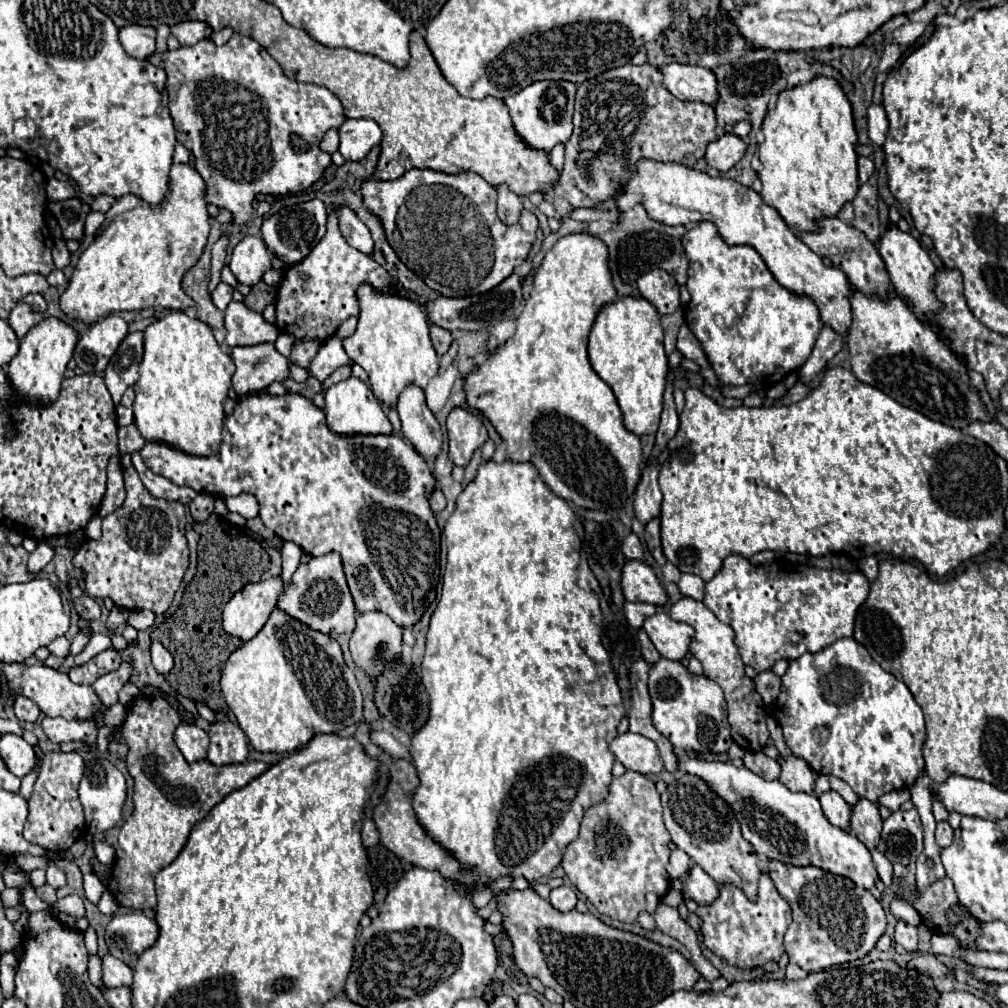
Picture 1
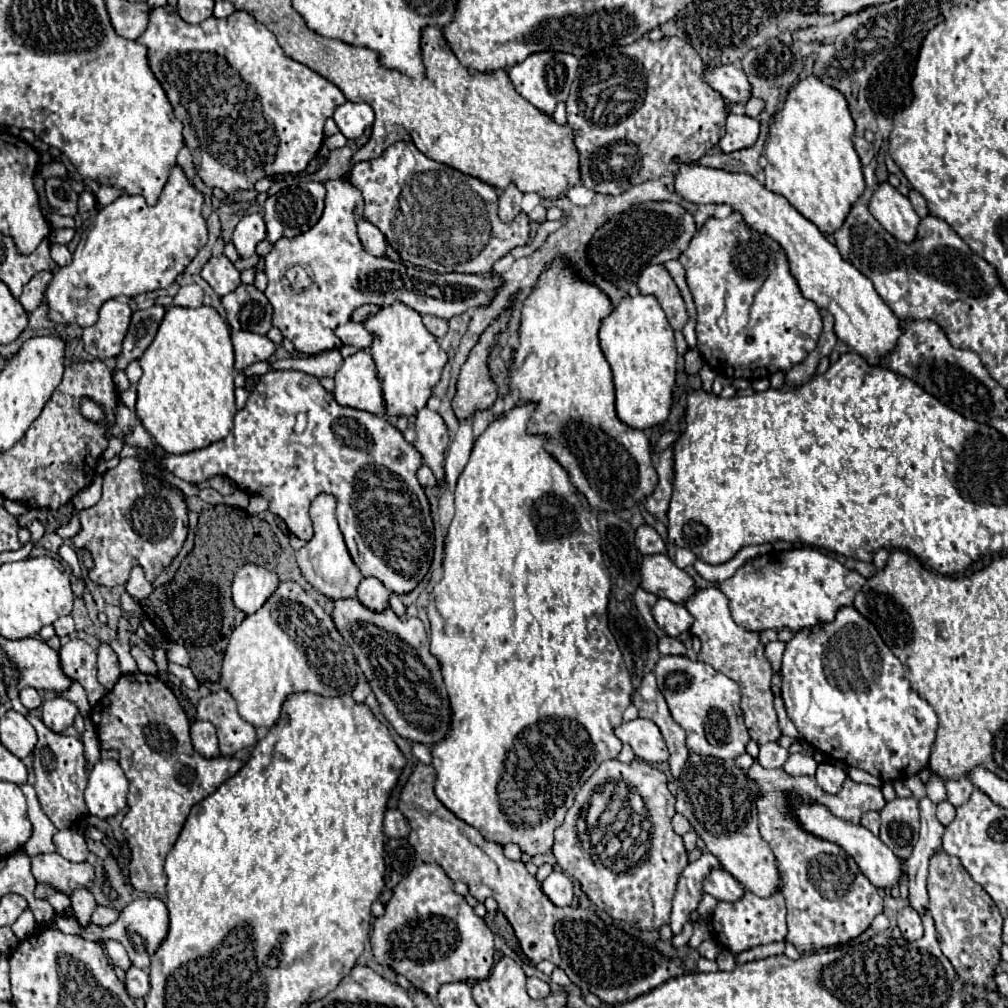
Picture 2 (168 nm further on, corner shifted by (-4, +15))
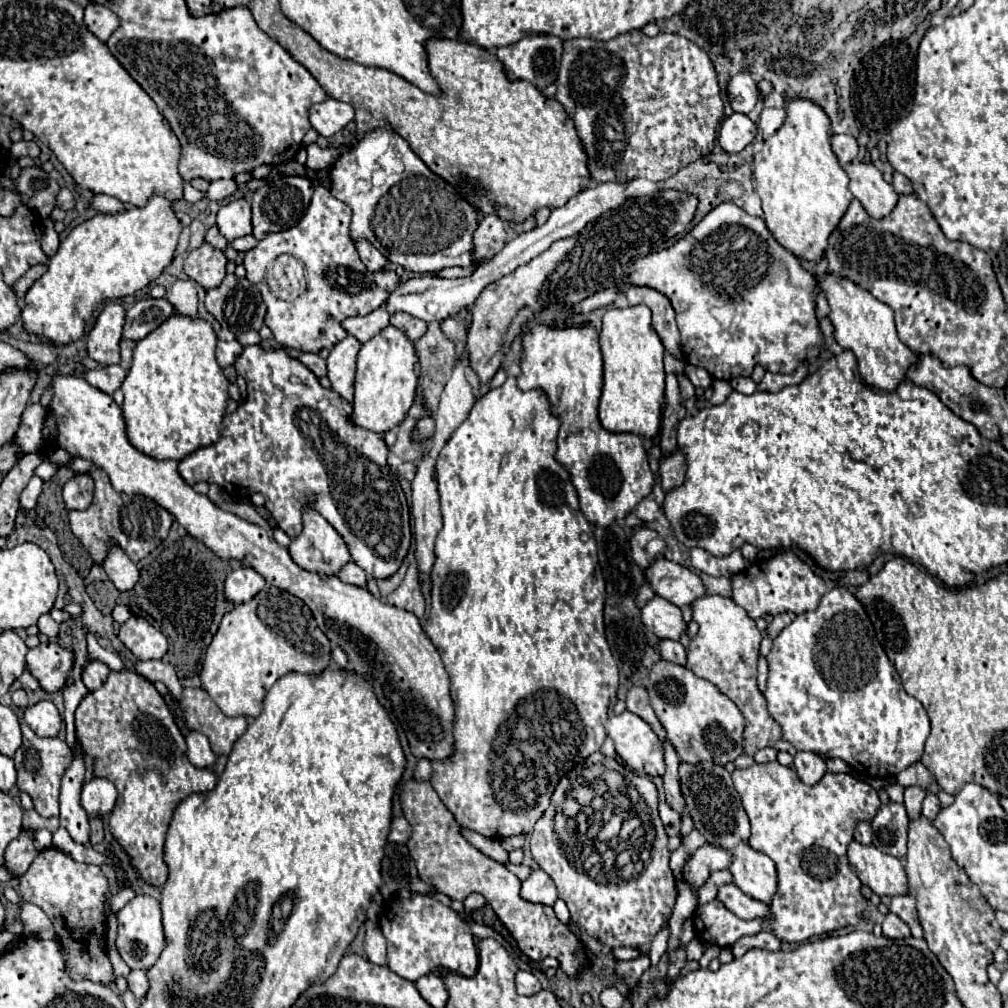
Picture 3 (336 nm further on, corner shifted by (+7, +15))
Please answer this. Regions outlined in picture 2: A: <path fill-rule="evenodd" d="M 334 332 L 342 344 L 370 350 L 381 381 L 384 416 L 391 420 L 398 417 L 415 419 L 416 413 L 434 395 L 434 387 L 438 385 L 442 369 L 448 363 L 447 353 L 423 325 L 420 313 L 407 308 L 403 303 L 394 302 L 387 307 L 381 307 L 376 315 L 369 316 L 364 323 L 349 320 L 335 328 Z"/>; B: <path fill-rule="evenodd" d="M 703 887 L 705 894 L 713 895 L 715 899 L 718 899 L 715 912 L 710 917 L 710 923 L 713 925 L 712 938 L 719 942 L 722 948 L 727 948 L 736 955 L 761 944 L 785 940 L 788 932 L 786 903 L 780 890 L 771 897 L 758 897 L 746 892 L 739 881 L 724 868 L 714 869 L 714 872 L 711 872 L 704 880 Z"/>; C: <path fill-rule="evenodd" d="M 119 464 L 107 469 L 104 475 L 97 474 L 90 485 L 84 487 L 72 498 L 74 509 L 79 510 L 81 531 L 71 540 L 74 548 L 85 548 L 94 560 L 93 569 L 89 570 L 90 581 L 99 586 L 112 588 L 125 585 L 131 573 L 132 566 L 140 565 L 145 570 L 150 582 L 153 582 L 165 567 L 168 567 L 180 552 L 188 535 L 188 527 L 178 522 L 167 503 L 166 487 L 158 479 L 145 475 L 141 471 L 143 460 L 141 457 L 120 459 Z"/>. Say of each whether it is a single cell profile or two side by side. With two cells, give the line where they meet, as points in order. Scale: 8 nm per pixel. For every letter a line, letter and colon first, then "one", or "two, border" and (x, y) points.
A: two, border (363, 323), (362, 325), (372, 337), (370, 349)
B: two, border (746, 892), (738, 900), (732, 902), (718, 901)
C: two, border (102, 476), (101, 495), (97, 502), (92, 506), (79, 510)

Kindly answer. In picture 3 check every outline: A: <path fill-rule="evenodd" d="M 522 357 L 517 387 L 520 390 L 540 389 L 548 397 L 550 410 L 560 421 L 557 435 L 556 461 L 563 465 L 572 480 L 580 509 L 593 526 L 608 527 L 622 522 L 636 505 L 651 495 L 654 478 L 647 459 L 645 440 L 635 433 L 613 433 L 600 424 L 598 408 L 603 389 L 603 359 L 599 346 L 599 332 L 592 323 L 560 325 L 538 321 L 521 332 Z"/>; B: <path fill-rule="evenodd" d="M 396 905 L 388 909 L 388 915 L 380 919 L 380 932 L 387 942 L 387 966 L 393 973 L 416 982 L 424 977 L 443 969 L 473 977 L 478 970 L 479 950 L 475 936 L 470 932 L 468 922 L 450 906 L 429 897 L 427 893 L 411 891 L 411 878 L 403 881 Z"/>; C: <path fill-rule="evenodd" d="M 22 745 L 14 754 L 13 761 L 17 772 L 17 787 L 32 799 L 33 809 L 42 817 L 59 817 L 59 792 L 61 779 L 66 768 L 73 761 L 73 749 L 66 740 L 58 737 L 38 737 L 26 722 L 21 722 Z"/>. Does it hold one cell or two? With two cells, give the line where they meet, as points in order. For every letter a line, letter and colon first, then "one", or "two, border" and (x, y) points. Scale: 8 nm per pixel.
A: one
B: one
C: one

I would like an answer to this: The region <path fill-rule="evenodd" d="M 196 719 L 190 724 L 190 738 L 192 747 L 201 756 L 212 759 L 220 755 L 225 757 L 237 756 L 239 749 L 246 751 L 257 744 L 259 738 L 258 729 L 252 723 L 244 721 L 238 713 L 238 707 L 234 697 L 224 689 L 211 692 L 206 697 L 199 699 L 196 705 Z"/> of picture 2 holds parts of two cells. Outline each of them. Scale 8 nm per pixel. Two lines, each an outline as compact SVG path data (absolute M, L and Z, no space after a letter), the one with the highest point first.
M225 688L199 699L196 710L196 720L209 721L215 726L222 756L237 756L239 749L247 747L247 751L257 744L258 729L241 718L236 700Z
M195 719L190 724L190 738L192 740L192 747L201 756L212 759L221 755L215 726L209 721Z

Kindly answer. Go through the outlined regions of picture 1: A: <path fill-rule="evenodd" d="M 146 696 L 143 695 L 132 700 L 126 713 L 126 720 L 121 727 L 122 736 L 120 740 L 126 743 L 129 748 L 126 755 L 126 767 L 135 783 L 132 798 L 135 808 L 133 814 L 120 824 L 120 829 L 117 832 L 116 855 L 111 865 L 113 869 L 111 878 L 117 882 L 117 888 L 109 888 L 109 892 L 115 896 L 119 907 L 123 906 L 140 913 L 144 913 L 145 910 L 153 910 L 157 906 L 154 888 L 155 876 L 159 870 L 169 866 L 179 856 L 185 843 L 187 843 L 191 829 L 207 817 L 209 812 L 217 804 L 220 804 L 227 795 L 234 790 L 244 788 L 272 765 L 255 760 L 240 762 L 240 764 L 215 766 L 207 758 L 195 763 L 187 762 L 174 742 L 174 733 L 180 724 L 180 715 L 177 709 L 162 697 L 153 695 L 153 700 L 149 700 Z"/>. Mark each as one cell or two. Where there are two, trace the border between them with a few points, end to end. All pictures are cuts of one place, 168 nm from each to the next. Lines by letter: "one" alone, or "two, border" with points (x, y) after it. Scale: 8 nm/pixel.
A: one

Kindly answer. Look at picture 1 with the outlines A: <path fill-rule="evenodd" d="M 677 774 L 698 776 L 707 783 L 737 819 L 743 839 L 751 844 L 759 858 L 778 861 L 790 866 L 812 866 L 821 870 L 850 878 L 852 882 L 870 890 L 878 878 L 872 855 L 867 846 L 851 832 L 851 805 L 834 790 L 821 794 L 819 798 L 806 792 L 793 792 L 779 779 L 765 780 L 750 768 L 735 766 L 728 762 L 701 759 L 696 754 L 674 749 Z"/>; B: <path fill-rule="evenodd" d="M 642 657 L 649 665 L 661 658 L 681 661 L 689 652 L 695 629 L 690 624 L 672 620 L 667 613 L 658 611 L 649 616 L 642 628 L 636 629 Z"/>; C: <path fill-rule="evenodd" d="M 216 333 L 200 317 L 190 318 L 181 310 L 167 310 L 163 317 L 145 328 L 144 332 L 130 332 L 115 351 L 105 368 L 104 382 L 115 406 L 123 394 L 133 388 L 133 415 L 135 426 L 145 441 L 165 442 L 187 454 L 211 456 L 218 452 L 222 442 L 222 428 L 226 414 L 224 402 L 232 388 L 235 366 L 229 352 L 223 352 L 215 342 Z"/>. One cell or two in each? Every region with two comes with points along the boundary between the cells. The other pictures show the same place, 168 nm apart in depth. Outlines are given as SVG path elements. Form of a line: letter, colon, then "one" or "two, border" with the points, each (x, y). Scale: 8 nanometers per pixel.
A: two, border (818, 798), (826, 818), (837, 827), (850, 832)
B: two, border (642, 628), (656, 651), (662, 657)
C: two, border (142, 333), (143, 351), (138, 363), (137, 379), (133, 387)

